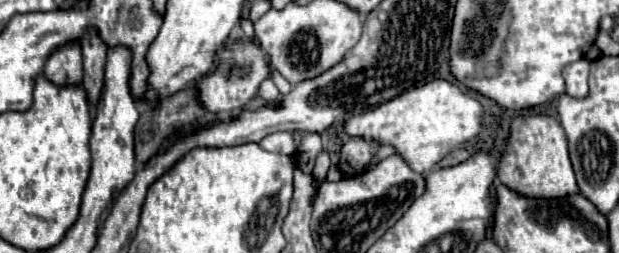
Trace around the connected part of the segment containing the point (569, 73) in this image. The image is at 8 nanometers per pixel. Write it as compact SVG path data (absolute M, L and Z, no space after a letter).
M579 59L571 65L567 65L563 69L563 77L567 83L567 95L583 99L587 97L589 89L587 89L587 77L589 77L589 61L587 59Z

